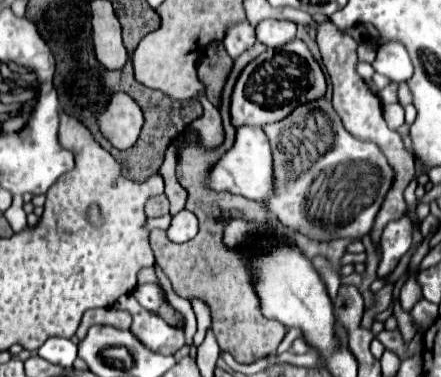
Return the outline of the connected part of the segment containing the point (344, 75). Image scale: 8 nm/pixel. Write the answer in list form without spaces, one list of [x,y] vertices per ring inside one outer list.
[[[330,21],[328,23],[320,23],[316,41],[318,41],[320,53],[322,53],[322,63],[326,65],[328,73],[330,73],[330,79],[332,79],[332,89],[334,89],[332,105],[334,105],[334,111],[338,113],[338,117],[342,119],[346,131],[350,135],[358,137],[358,139],[372,139],[372,141],[376,141],[380,145],[380,149],[384,149],[384,155],[388,157],[390,165],[396,169],[394,187],[390,189],[388,197],[384,199],[384,207],[380,209],[380,213],[376,217],[376,223],[374,223],[374,229],[372,229],[372,239],[378,243],[380,241],[380,233],[386,227],[386,223],[394,221],[394,219],[400,219],[404,215],[404,211],[406,211],[404,189],[406,189],[406,185],[414,177],[414,157],[404,151],[400,135],[386,127],[386,121],[382,117],[380,99],[374,93],[370,93],[368,85],[356,73],[356,63],[358,63],[356,47],[358,47],[358,43],[350,35],[342,33],[340,29],[336,29],[336,25],[332,25]]]

